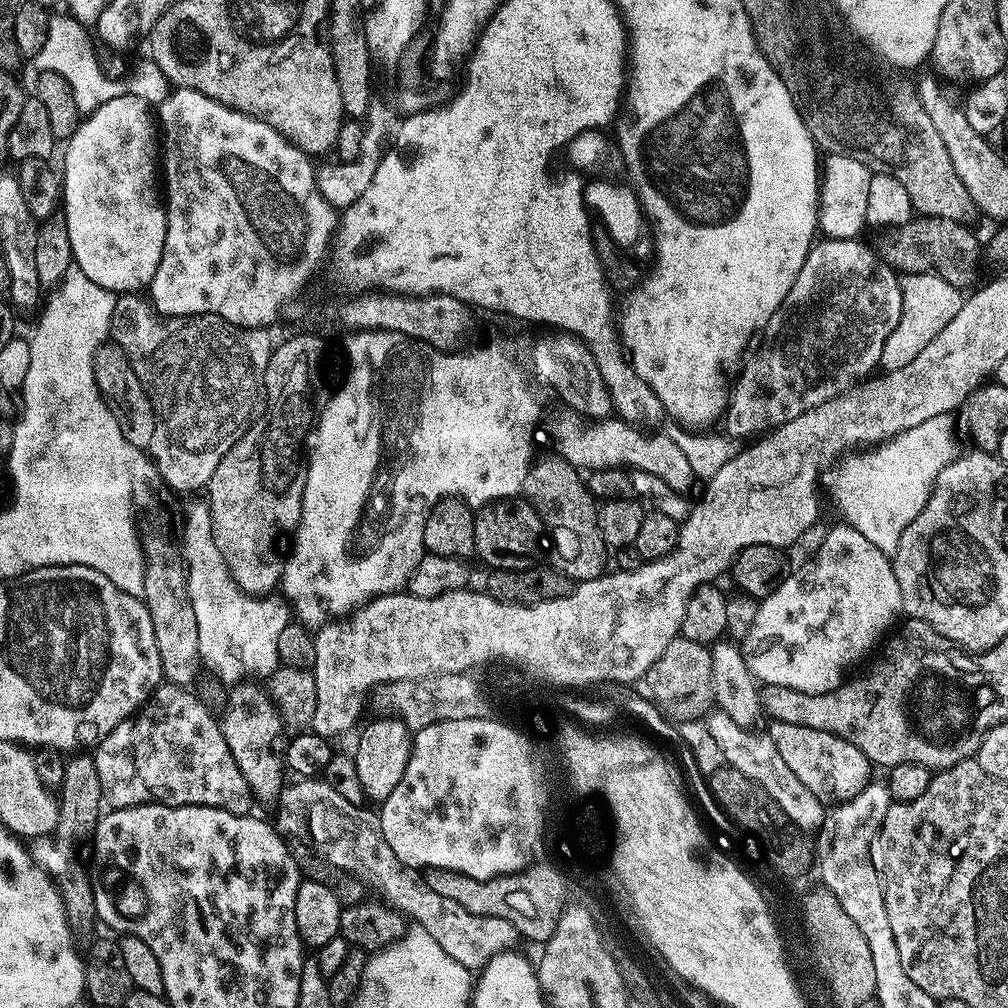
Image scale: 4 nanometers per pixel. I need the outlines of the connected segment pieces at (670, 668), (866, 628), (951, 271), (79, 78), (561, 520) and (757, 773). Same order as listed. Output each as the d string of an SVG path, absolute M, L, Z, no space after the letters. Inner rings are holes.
M677 638L662 650L662 658L650 666L646 685L651 699L677 721L703 720L714 708L714 666L709 645Z
M845 524L837 525L827 534L814 559L802 567L799 565L789 573L786 582L759 601L758 614L755 615L754 622L751 624L742 644L748 668L751 669L757 681L763 685L787 686L794 690L801 690L803 693L828 693L830 690L836 689L843 683L847 675L846 670L852 667L855 662L860 661L875 646L882 634L897 620L898 616L901 617L903 613L902 592L894 575L889 555L874 546L865 535L860 534L853 527Z
M917 215L895 229L896 244L884 244L878 252L891 268L901 273L932 272L950 282L950 286L964 290L974 276L972 264L976 256L979 257L982 246L972 230L969 225L959 224L950 218Z
M70 14L53 15L49 19L46 45L34 58L39 71L54 72L67 80L81 115L92 114L111 99L120 98L120 78L106 79L96 58L97 45L89 27Z
M549 454L545 460L537 459L526 474L522 496L539 514L550 536L552 532L552 548L561 560L559 563L565 574L576 582L605 575L604 563L610 548L604 543L604 534L600 531L598 501L588 492L581 469L555 454Z
M719 710L711 713L708 723L711 734L725 754L727 765L746 774L746 778L758 782L758 786L762 786L762 790L766 790L766 794L770 794L770 798L774 798L774 802L782 806L790 822L798 825L801 832L812 834L824 820L825 801L819 800L813 792L806 790L805 784L794 775L794 770L786 766L782 754L778 754L778 746L774 746L772 739L767 734L755 736L757 734L755 731L738 726L738 722L730 718L730 714Z

